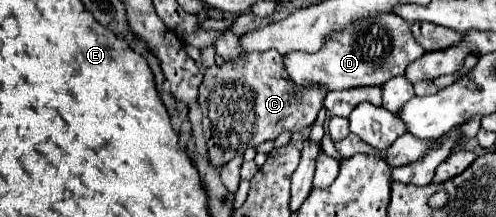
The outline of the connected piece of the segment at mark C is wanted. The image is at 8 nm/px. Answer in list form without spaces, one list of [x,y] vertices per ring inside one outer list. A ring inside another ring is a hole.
[[[277,51],[247,53],[241,61],[209,67],[199,85],[199,107],[203,111],[203,131],[211,165],[219,169],[249,147],[273,141],[285,131],[295,133],[313,125],[323,107],[325,91],[325,85],[293,85],[283,55]]]

